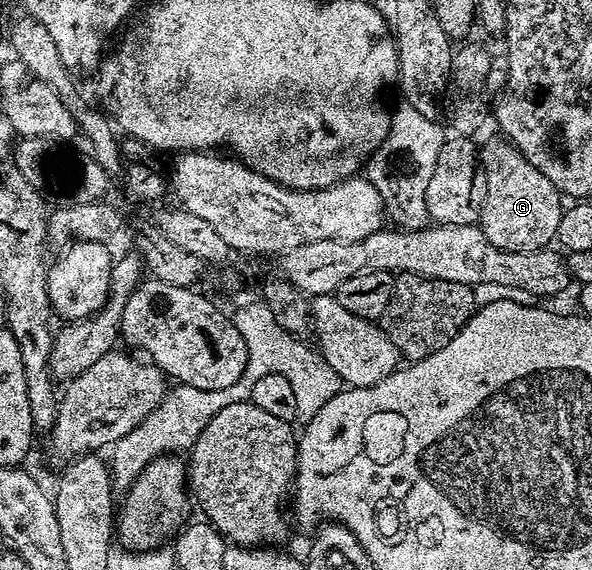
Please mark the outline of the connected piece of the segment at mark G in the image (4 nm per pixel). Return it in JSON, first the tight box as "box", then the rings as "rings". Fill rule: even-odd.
{"box":[480,142,563,252],"rings":[[[489,142],[480,147],[481,167],[487,180],[487,196],[481,209],[480,228],[495,244],[509,252],[546,249],[556,239],[563,209],[561,191],[513,147],[512,142]]]}

